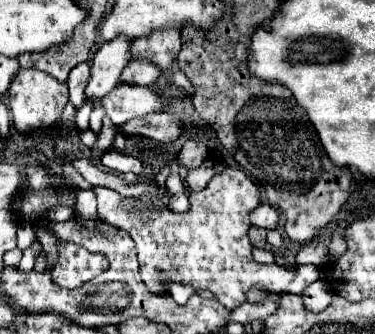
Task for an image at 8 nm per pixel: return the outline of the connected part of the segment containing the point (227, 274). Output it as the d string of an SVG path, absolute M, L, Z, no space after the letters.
M225 168L221 174L211 178L205 190L191 192L191 210L185 214L171 212L155 196L143 196L139 200L143 204L153 204L155 212L143 212L143 216L131 216L123 210L121 196L117 192L109 188L95 188L95 194L99 202L97 218L111 226L127 230L135 240L137 252L139 252L139 264L141 264L141 278L151 292L167 292L165 284L155 274L155 270L165 270L169 280L211 290L215 298L219 290L221 304L233 310L233 306L243 304L247 300L247 292L251 286L259 286L269 292L302 294L307 284L320 278L319 267L311 264L296 264L295 272L291 276L283 276L283 266L275 262L257 264L253 260L251 244L247 236L251 222L247 214L263 198L261 198L261 188L257 180L253 180L251 176L247 176L237 168Z

